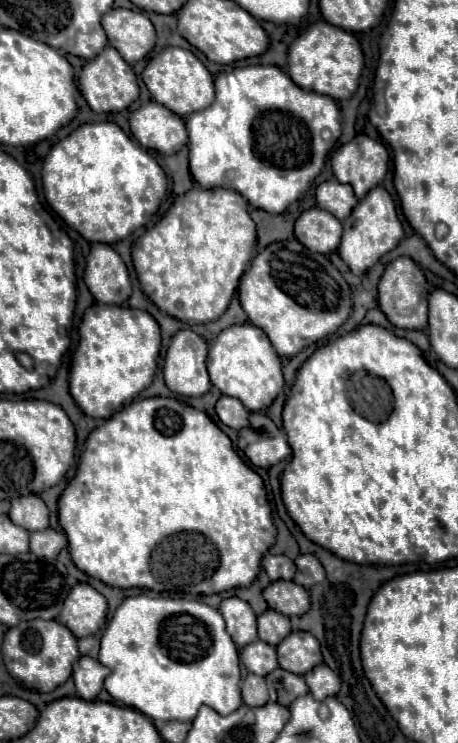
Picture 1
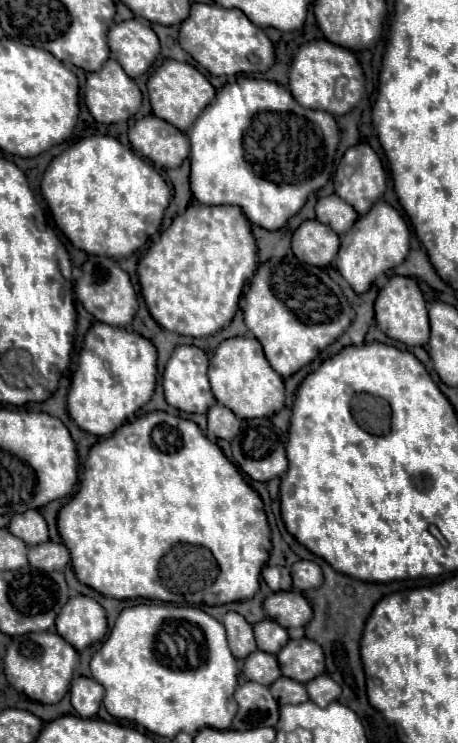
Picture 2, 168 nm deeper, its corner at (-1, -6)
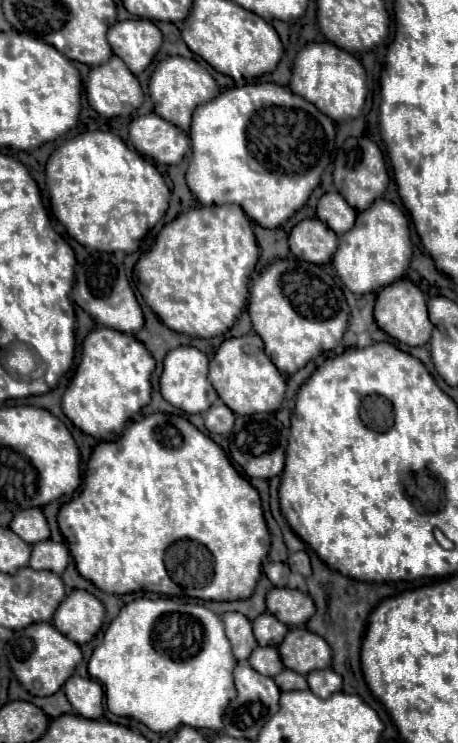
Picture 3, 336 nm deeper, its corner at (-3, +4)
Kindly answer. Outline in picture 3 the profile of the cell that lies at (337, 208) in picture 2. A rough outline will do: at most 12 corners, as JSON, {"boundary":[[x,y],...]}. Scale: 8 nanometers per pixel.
{"boundary":[[338,192],[318,200],[316,216],[338,236],[356,222]]}

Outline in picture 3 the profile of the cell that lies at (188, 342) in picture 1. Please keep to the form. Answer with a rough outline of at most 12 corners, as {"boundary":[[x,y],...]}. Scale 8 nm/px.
{"boundary":[[192,346],[164,358],[160,394],[186,414],[218,400],[208,358]]}

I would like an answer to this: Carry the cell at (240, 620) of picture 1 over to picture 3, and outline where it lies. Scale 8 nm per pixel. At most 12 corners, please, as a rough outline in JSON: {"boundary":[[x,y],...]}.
{"boundary":[[224,614],[226,636],[236,660],[248,660],[258,646],[244,614]]}

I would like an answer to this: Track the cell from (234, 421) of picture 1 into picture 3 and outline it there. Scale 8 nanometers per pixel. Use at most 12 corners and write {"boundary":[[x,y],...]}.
{"boundary":[[216,402],[202,414],[206,430],[228,436],[236,420],[234,412]]}

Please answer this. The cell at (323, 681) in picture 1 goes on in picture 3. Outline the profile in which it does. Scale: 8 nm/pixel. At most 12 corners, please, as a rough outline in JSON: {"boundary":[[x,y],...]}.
{"boundary":[[332,668],[306,676],[310,690],[328,698],[342,690],[342,678]]}

